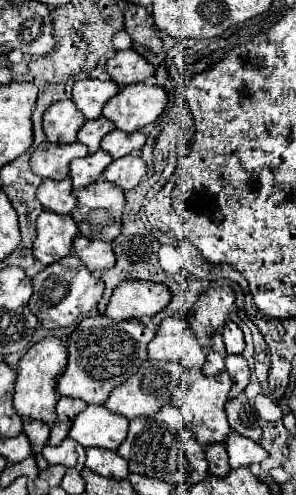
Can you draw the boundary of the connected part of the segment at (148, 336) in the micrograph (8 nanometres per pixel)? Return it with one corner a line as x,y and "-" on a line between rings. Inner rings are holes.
107,315
83,319
69,337
69,365
57,383
57,393
83,399
85,403
103,405
115,387
123,385
131,375
139,371
147,359
147,345
153,337
155,333
141,321
115,323
109,321

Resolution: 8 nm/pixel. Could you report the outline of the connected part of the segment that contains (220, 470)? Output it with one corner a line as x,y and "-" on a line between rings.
209,445
205,449
205,455
207,455
207,461
209,461
209,475
225,477
229,473
225,445

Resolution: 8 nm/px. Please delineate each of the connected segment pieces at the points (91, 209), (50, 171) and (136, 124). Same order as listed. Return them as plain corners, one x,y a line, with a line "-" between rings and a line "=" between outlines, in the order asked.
95,181
83,189
73,191
77,207
71,217
87,239
113,241
121,233
121,215
125,207
123,191
109,181
=
41,143
31,155
31,169
43,179
61,181
69,175
69,163
75,157
87,157
87,149
81,143
57,145
57,143
=
127,85
103,109
121,131
139,131
153,123
167,107
167,93
157,85

